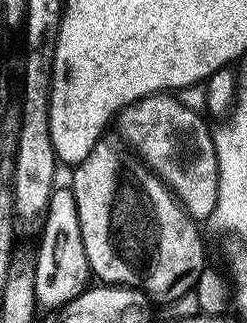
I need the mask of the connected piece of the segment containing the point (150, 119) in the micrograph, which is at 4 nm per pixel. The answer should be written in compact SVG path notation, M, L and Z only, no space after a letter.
M151 94L128 105L116 125L121 136L152 166L159 180L174 194L191 220L209 221L217 202L218 166L212 128L174 94Z

